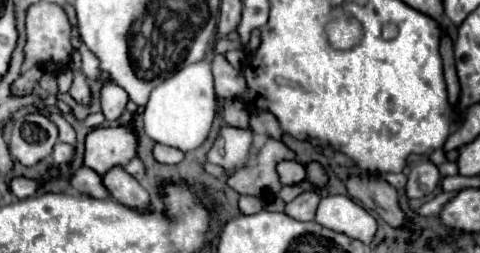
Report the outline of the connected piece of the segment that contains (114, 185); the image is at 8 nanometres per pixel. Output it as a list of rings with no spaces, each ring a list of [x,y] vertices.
[[[112,167],[108,173],[104,173],[102,183],[104,183],[108,195],[112,199],[116,199],[118,203],[122,203],[126,207],[134,207],[134,209],[148,209],[150,207],[148,193],[122,167]]]

